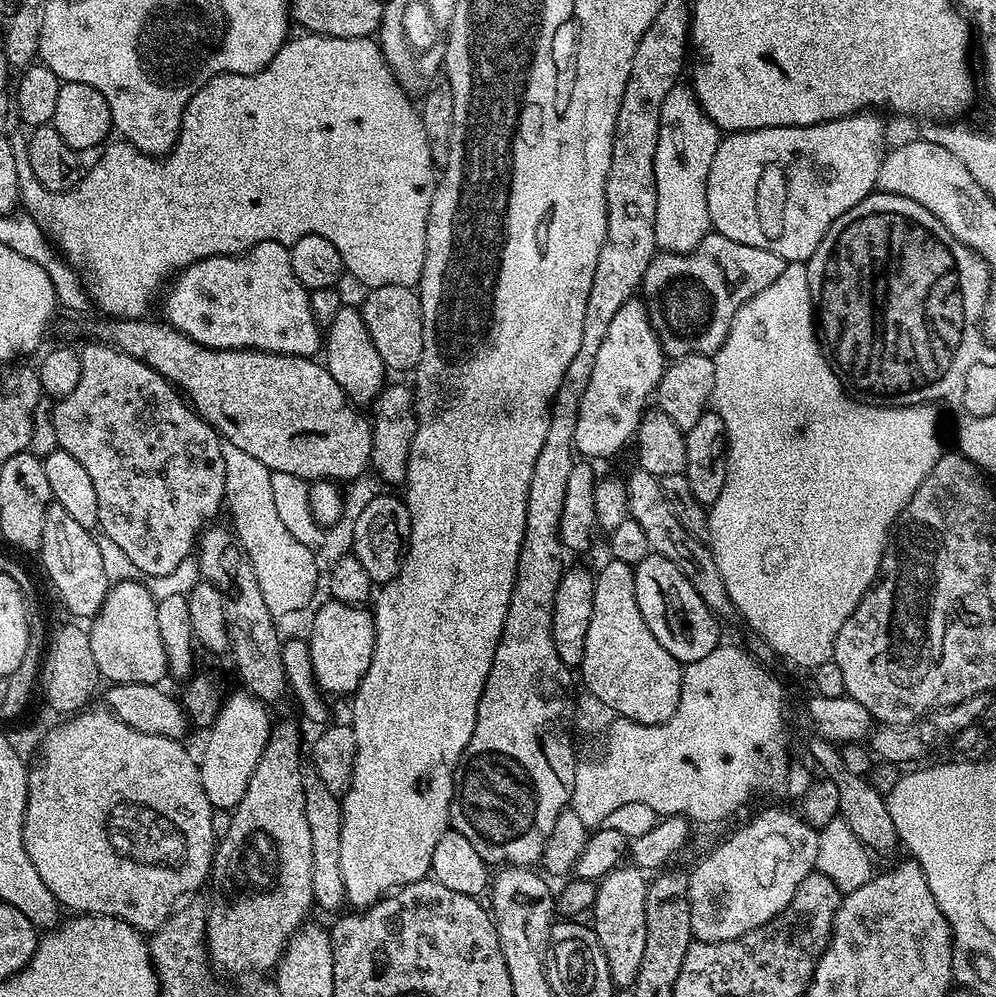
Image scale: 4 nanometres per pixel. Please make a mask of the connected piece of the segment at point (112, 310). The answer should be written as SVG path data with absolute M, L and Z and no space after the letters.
M300 34L297 40L292 38L285 42L278 54L274 54L272 61L261 72L249 76L226 72L206 81L198 90L198 94L194 94L194 98L190 98L190 102L185 106L184 117L180 123L180 137L177 138L172 151L163 159L147 156L127 142L109 143L99 153L101 156L93 162L92 169L89 172L87 169L81 175L80 183L76 187L68 192L51 192L42 186L42 182L38 182L38 178L34 178L34 170L30 170L25 137L13 135L11 142L14 150L14 167L18 174L19 203L23 207L24 204L28 207L25 208L27 215L32 216L34 222L40 224L40 229L58 246L64 259L82 272L84 268L83 275L86 277L86 287L92 303L101 308L105 312L101 313L108 318L138 320L147 317L148 307L151 306L160 283L162 288L169 277L189 268L194 262L211 256L238 256L242 252L249 252L262 242L278 242L291 246L298 242L298 238L306 238L306 234L318 234L326 238L326 242L334 242L338 254L342 254L345 273L349 277L353 276L358 283L365 284L365 289L371 290L378 286L410 288L419 285L420 282L426 258L426 222L438 179L438 168L432 163L423 118L417 105L412 105L412 100L413 97L405 92L404 87L396 81L394 73L388 69L379 43L373 37L334 38Z

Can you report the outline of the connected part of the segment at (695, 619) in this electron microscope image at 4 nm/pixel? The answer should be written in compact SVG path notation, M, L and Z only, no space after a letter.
M649 552L642 562L634 565L634 594L638 598L638 610L642 610L642 618L646 618L646 626L662 646L681 665L698 662L698 658L706 658L710 650L721 643L720 624L715 612L712 612L698 598L698 590L690 586L686 574L670 558Z

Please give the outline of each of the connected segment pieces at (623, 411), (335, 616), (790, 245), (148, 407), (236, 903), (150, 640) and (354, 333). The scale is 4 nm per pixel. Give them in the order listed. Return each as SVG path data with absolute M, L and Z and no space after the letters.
M643 299L628 300L610 321L606 338L602 338L602 346L598 349L598 358L594 358L590 383L580 399L574 440L576 452L581 457L608 458L633 439L665 367L664 348L650 322L648 308Z
M333 598L326 600L325 604L313 614L312 633L307 633L306 636L310 662L316 686L321 693L329 697L344 695L347 697L355 693L366 670L370 670L376 641L376 622L373 613L367 607L344 604Z
M861 110L851 116L843 116L837 120L828 120L824 124L811 124L805 128L759 128L749 132L729 132L723 137L714 154L714 162L710 162L708 175L708 209L712 219L711 227L726 238L734 238L734 242L742 242L742 246L758 246L758 250L770 250L770 254L778 254L785 262L807 262L814 254L818 242L830 230L830 226L846 210L858 206L862 198L866 198L876 188L878 170L882 166L886 155L884 148L884 124L879 115L868 110Z
M88 342L85 348L79 349L79 354L78 386L74 386L72 393L66 394L64 400L55 401L54 404L56 409L52 412L52 432L56 435L55 443L59 447L65 448L70 454L74 454L74 458L78 458L78 462L82 462L86 474L90 474L90 482L94 482L94 491L98 493L99 531L103 535L109 536L130 557L130 562L134 562L137 573L143 574L145 577L170 574L174 570L178 570L182 558L193 555L200 533L204 531L209 522L215 521L212 519L219 514L220 508L222 512L225 507L226 471L224 462L222 462L221 439L215 430L201 418L199 412L189 407L185 397L173 385L138 358L127 356L125 352L120 352L109 344L99 342Z
M277 723L273 727L266 742L266 750L262 750L262 758L258 758L258 766L254 766L254 774L250 774L250 786L246 786L246 794L242 794L242 802L231 809L230 831L216 845L212 857L210 888L212 884L212 901L206 904L208 918L208 959L217 973L225 972L228 976L240 976L243 972L264 972L275 969L284 947L293 934L309 919L308 911L313 911L312 899L312 855L310 854L310 826L306 822L306 798L304 797L304 772L300 768L300 732L292 724Z
M139 579L117 580L109 587L99 612L91 617L92 628L87 629L94 662L98 662L98 670L105 681L159 685L160 679L169 675L166 652L158 631L157 601L147 583Z
M342 306L334 322L326 325L326 331L322 336L322 360L330 370L334 382L342 386L348 399L357 406L368 404L379 392L386 388L386 369L382 362L382 354L374 347L370 338L370 330L366 330L366 322L362 318L359 307Z

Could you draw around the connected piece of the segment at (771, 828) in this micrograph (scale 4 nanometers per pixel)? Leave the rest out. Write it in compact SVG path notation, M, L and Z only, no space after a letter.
M768 808L697 862L696 869L688 876L690 926L696 940L713 944L742 938L742 934L758 930L758 926L773 920L791 902L798 886L802 886L805 878L816 868L819 840L819 831L803 815L795 814L784 808Z

